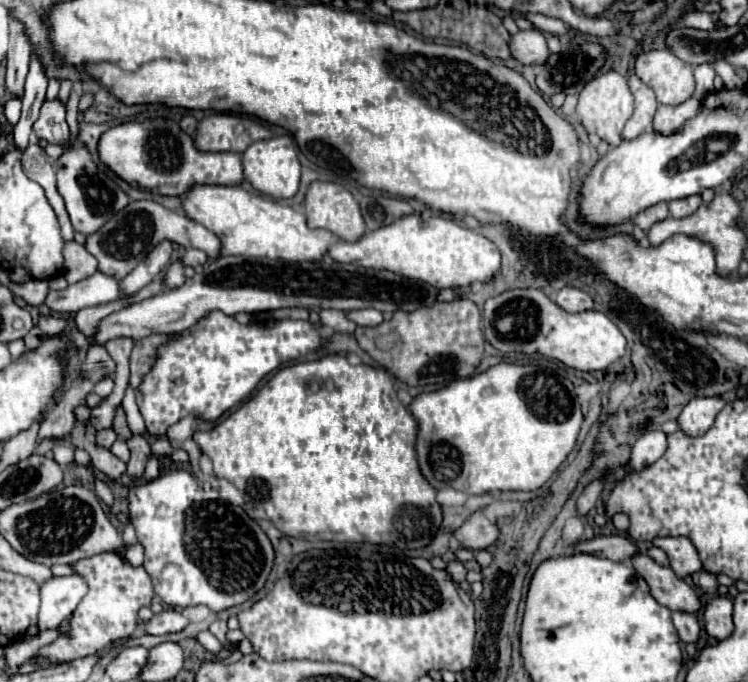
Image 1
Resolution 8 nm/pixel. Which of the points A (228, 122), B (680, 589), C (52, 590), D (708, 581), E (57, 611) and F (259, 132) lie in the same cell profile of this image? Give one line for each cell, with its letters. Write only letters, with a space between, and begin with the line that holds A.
A F
B
C E
D

